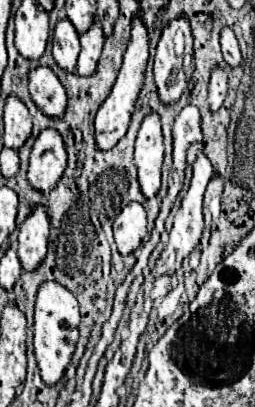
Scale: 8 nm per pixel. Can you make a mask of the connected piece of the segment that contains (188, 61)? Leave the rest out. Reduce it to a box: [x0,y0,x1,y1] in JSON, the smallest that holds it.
[154,16,194,104]

